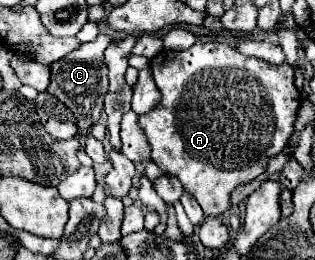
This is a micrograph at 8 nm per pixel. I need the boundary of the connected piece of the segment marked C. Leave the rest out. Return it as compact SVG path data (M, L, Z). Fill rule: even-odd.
M100 33L94 41L82 43L80 49L72 51L64 59L50 65L52 79L50 79L50 85L46 91L52 93L54 97L58 97L78 119L78 135L76 137L86 135L88 129L100 119L104 95L108 89L108 77L106 77L108 71L104 67L104 49L110 45L110 41L112 41L110 35Z

